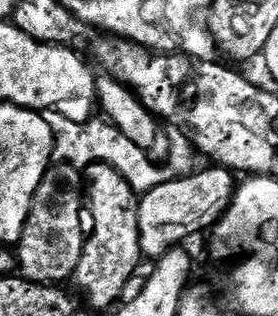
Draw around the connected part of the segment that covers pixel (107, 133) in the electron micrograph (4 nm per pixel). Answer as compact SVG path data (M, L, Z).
M51 110L46 113L47 121L49 126L53 130L55 135L55 151L62 157L66 163L70 164L71 167L80 170L86 170L93 164L112 164L120 174L129 182L129 186L137 194L148 192L151 189L153 178L162 179L164 177L162 163L156 162L152 157L145 151L141 150L141 146L137 146L137 142L131 142L129 138L121 132L121 130L115 127L114 124L108 122L106 119L98 118L99 120L91 120L88 124L78 124L75 120L70 120L67 116L62 116L62 111Z

